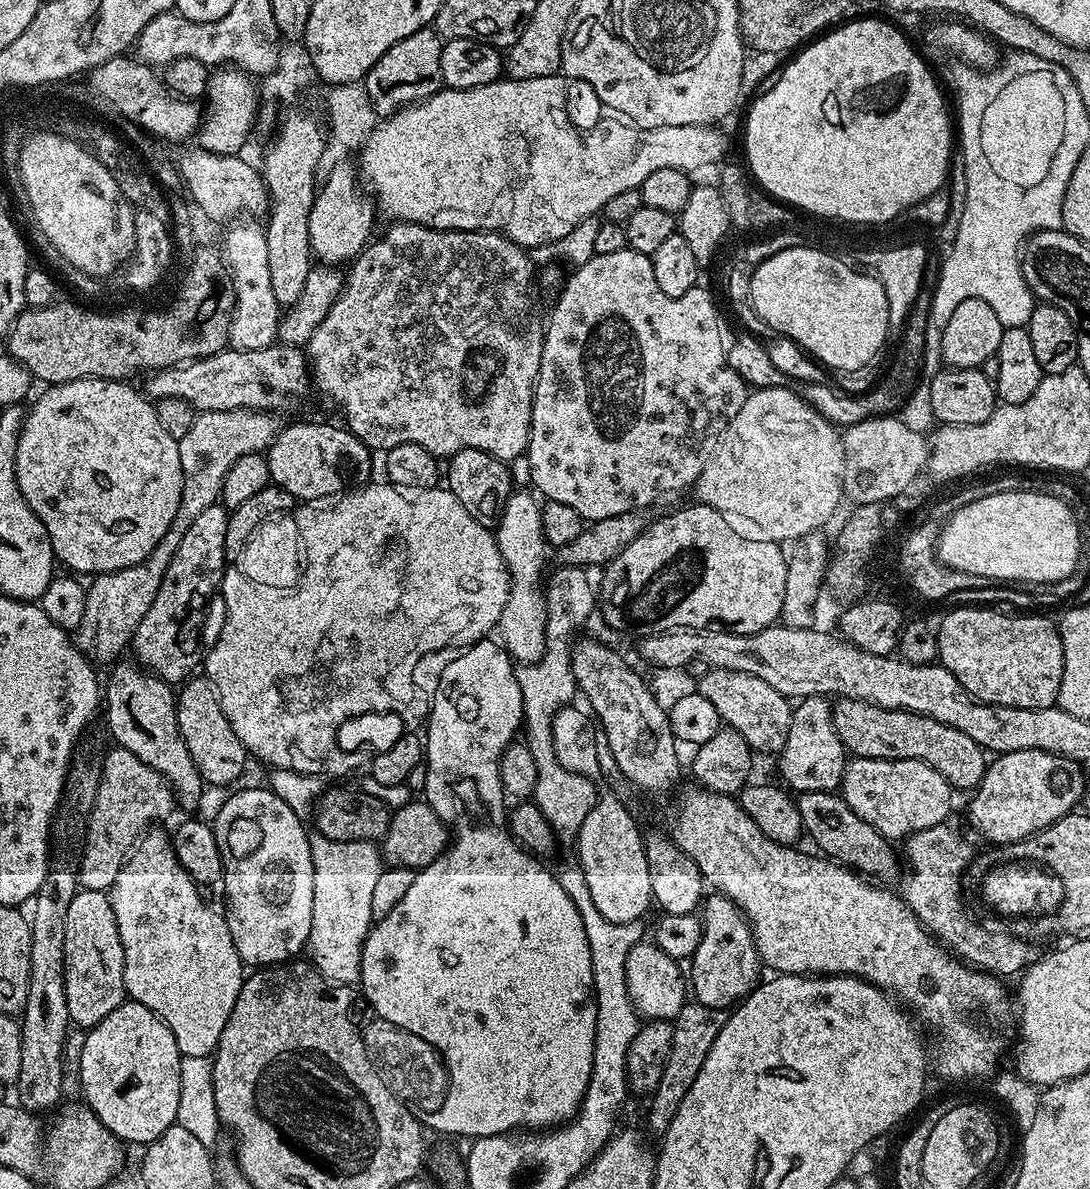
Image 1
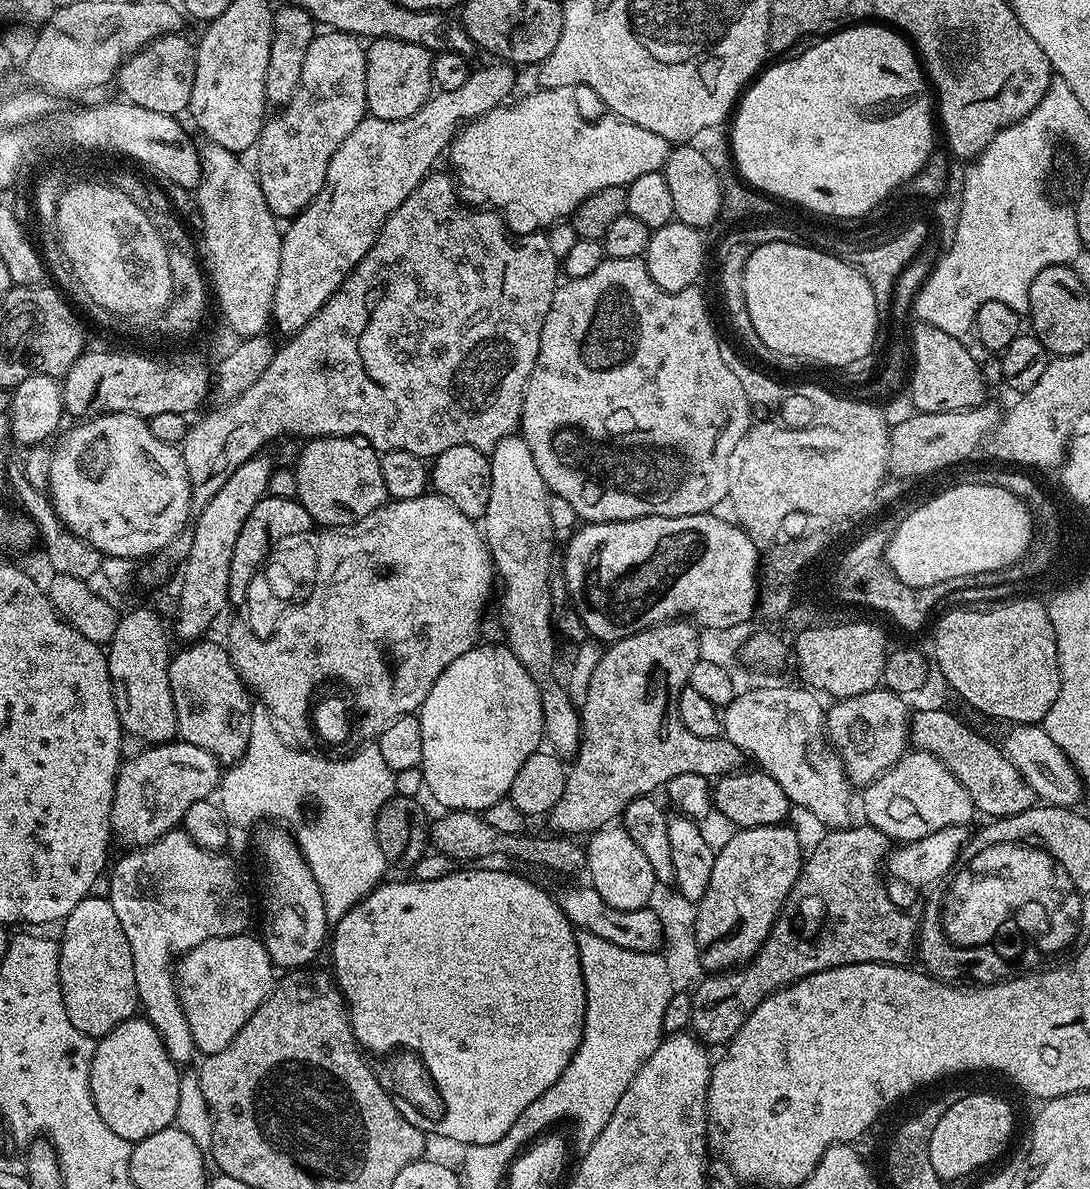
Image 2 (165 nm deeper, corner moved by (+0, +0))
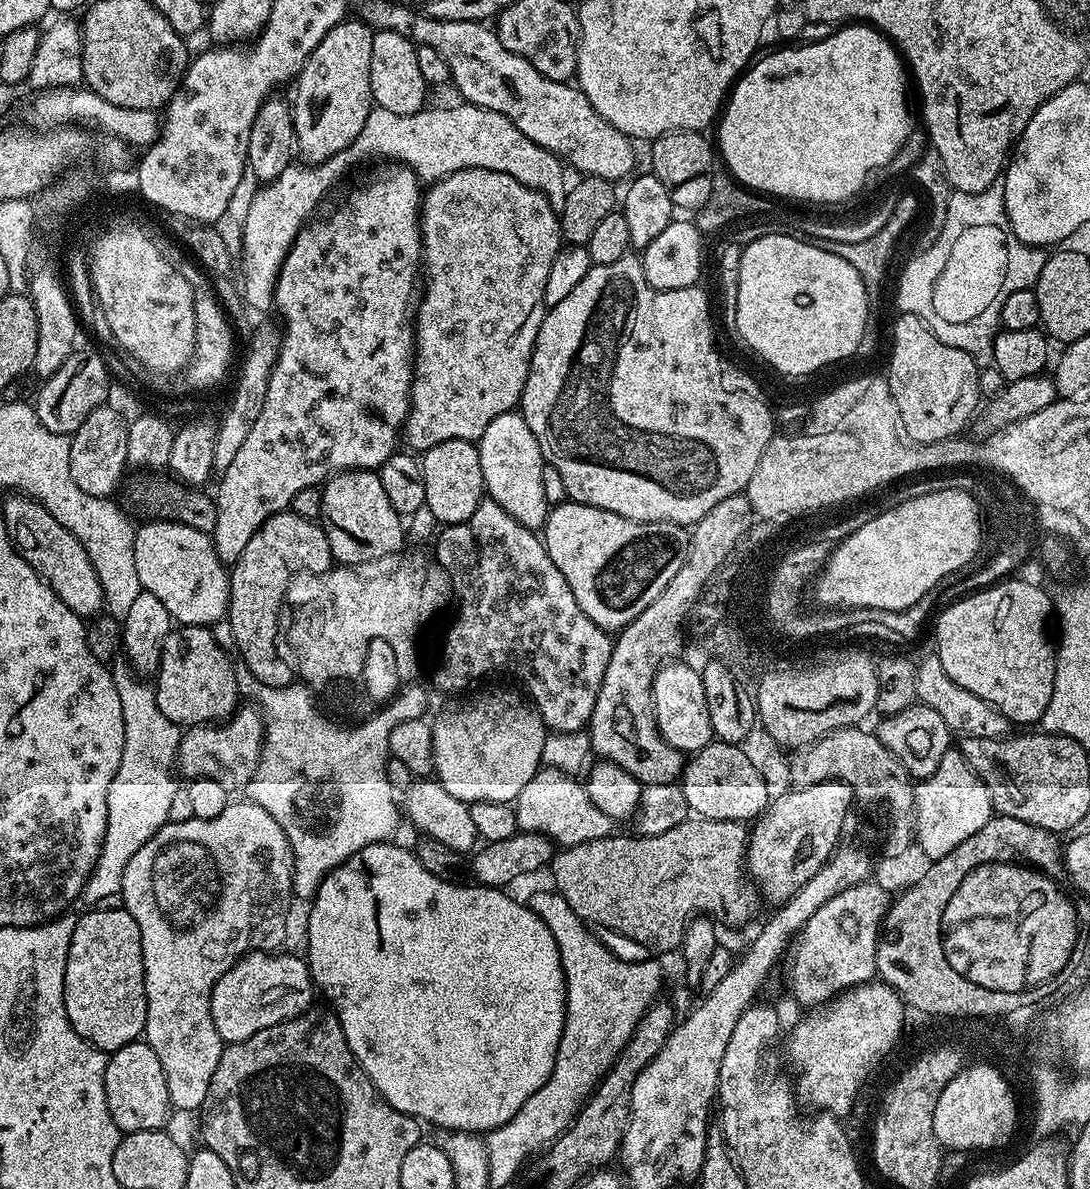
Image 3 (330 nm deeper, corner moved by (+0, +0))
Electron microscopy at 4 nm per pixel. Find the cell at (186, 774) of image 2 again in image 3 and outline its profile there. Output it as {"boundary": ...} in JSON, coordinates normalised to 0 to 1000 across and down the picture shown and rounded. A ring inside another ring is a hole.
{"boundary":[[[217,595],[212,603],[205,607],[176,611],[166,618],[163,634],[161,635],[161,646],[166,653],[169,652],[170,657],[196,654],[198,658],[204,658],[204,661],[207,661],[211,664],[223,664],[227,660],[228,655],[233,651],[239,640],[239,632],[242,630],[242,603],[239,601],[238,595],[224,595]]]}

